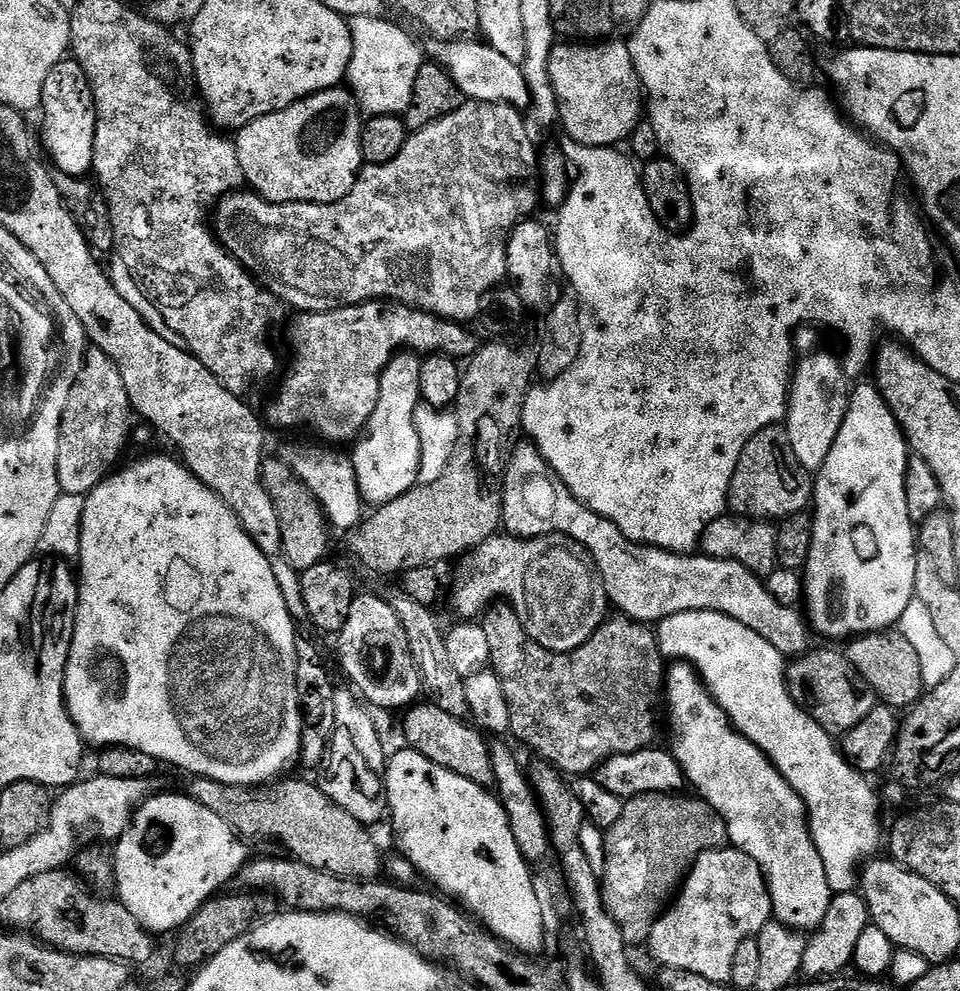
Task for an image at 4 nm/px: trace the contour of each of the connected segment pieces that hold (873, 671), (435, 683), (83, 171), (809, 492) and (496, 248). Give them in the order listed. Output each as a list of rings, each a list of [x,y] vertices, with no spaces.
[[[898,630],[867,632],[865,636],[855,637],[847,645],[846,655],[854,670],[858,670],[864,682],[874,690],[879,703],[889,704],[897,710],[907,710],[926,691],[922,682],[922,665],[918,662],[918,653]]]
[[[403,587],[379,589],[379,596],[392,607],[394,614],[398,614],[398,620],[402,622],[402,628],[406,630],[406,638],[412,647],[412,653],[416,659],[416,665],[420,668],[422,692],[431,703],[438,705],[446,714],[454,714],[461,718],[468,716],[468,703],[466,702],[466,686],[464,677],[458,674],[457,668],[452,665],[446,651],[444,641],[445,629],[440,628],[436,616],[431,607],[422,602],[414,602],[410,594],[406,594]]]
[[[65,58],[50,70],[48,85],[44,88],[44,140],[42,136],[42,148],[50,157],[51,163],[60,167],[59,171],[65,176],[87,177],[92,172],[94,162],[94,134],[96,133],[96,103],[92,97],[92,87],[86,78],[86,70],[75,58]]]
[[[783,427],[758,430],[742,450],[728,491],[728,508],[751,520],[779,522],[790,514],[805,511],[814,500],[813,477],[798,462]]]
[[[468,100],[461,108],[454,110],[450,114],[446,114],[446,118],[442,118],[438,122],[434,122],[430,126],[426,126],[422,130],[411,133],[405,145],[402,146],[401,153],[398,154],[393,161],[386,162],[385,165],[372,165],[365,163],[360,170],[360,176],[354,182],[354,186],[350,190],[350,194],[346,194],[346,198],[342,198],[333,204],[275,204],[269,200],[263,200],[251,190],[237,190],[229,192],[215,205],[214,208],[214,235],[220,241],[220,245],[226,248],[235,260],[240,261],[253,276],[259,278],[265,288],[269,288],[279,300],[283,300],[289,309],[297,308],[295,311],[300,314],[309,312],[332,312],[335,308],[354,308],[357,304],[365,304],[368,300],[394,300],[398,304],[405,304],[411,308],[420,308],[424,312],[429,312],[435,316],[441,316],[447,320],[453,320],[459,324],[468,324],[477,315],[481,315],[484,301],[490,292],[495,292],[508,280],[508,263],[506,262],[506,254],[508,253],[508,239],[510,234],[520,223],[529,219],[533,215],[532,212],[536,207],[542,204],[542,160],[538,155],[536,157],[536,144],[532,141],[530,133],[530,125],[526,119],[525,113],[518,108],[511,108],[509,104],[491,104],[490,102],[482,102],[481,100]]]

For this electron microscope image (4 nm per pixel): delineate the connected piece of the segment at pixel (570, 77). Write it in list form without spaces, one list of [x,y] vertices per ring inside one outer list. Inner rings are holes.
[[[616,38],[607,42],[556,42],[550,54],[549,74],[560,108],[559,123],[568,131],[571,143],[611,149],[612,144],[625,143],[631,137],[642,119],[642,85],[627,43],[619,44]]]

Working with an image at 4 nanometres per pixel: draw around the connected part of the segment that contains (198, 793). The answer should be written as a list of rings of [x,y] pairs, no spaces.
[[[197,776],[191,781],[192,785],[186,788],[187,795],[196,800],[210,814],[218,814],[226,826],[235,830],[236,835],[245,841],[260,840],[263,836],[273,836],[284,849],[295,859],[301,860],[306,866],[314,866],[314,870],[326,870],[327,872],[339,872],[347,874],[358,880],[375,880],[381,875],[382,860],[380,864],[380,848],[376,840],[371,836],[369,829],[358,818],[350,818],[342,806],[338,806],[324,791],[319,783],[308,780],[281,779],[271,786],[249,786],[240,788],[237,784],[226,782],[214,782],[205,776]]]

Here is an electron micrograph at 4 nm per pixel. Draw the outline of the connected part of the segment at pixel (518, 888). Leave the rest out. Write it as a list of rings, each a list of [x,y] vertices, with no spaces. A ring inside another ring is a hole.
[[[407,746],[401,747],[401,752],[396,752],[387,757],[386,771],[384,773],[384,790],[388,794],[388,812],[390,820],[392,816],[392,828],[396,831],[396,840],[400,843],[399,851],[408,859],[410,863],[416,867],[417,873],[421,877],[429,876],[435,887],[439,889],[445,897],[454,898],[455,903],[463,908],[469,916],[476,917],[484,927],[489,928],[499,940],[503,940],[518,952],[525,954],[540,954],[544,948],[544,939],[546,933],[544,931],[541,905],[535,894],[535,882],[533,880],[534,872],[527,860],[525,860],[522,850],[518,850],[518,842],[514,842],[514,830],[510,830],[510,818],[506,818],[506,810],[501,806],[499,799],[489,789],[478,786],[474,782],[470,782],[466,778],[462,778],[458,774],[454,774],[450,770],[446,770],[442,766],[438,766],[434,762],[430,762],[430,758],[426,758],[422,754],[418,754]]]

